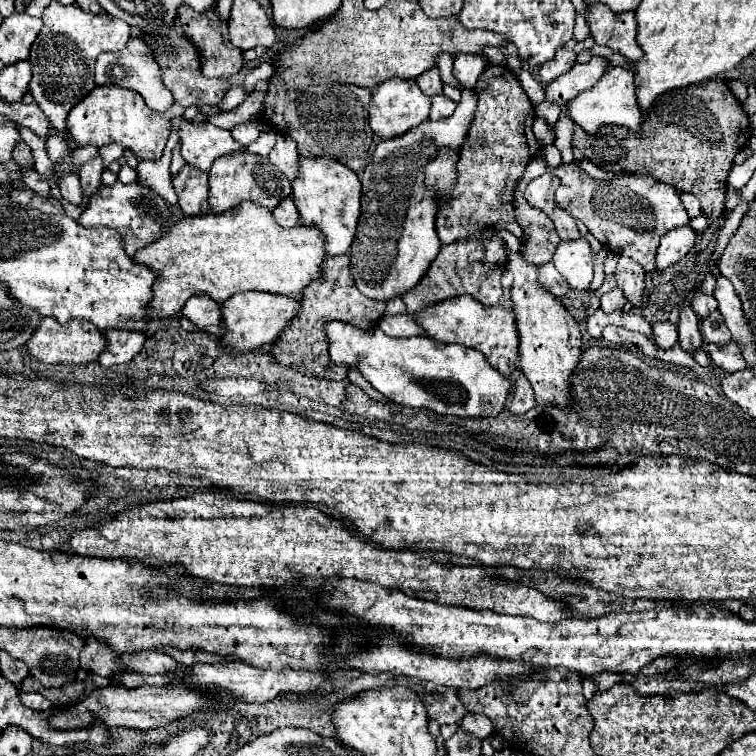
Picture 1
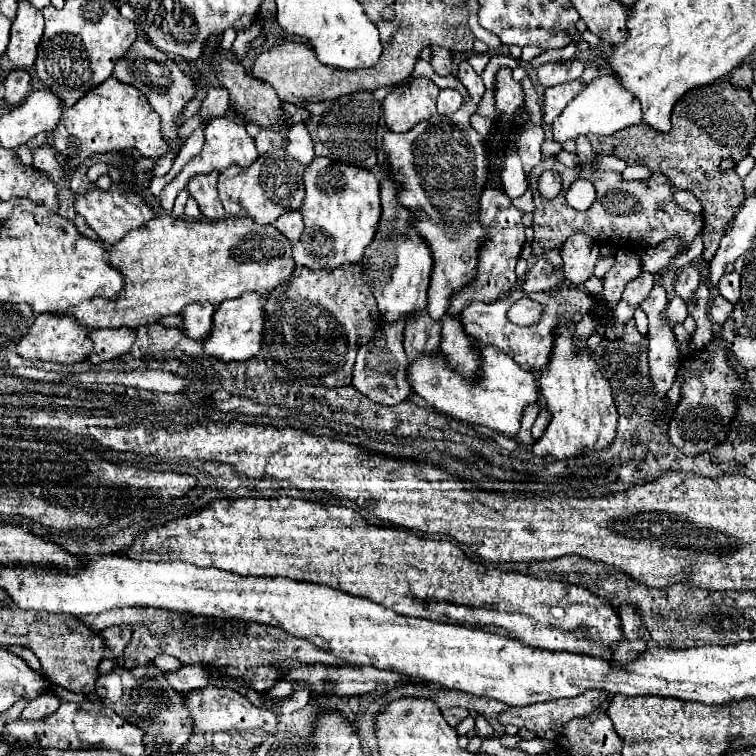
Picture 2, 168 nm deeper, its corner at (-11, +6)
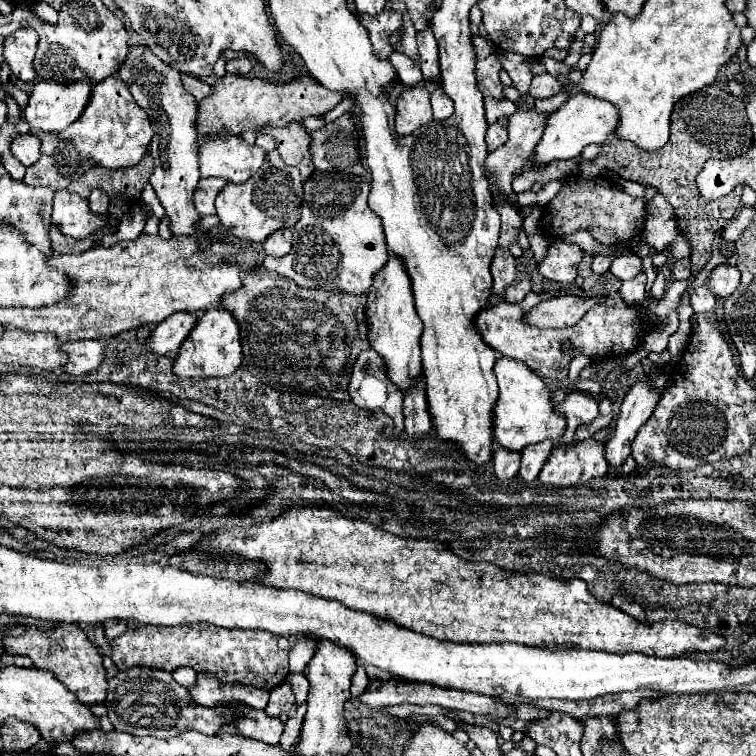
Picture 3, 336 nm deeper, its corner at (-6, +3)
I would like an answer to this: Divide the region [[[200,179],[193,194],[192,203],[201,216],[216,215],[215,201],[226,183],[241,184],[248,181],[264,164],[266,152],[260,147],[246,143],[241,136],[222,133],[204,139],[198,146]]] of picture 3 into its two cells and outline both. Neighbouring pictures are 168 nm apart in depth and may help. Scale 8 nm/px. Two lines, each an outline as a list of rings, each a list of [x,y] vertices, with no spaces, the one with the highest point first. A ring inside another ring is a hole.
[[[222,133],[204,139],[198,146],[200,178],[222,177],[241,184],[264,164],[266,152],[246,143],[241,136]]]
[[[222,177],[200,178],[193,194],[192,203],[201,216],[216,215],[215,201],[219,191],[226,187],[228,181]]]

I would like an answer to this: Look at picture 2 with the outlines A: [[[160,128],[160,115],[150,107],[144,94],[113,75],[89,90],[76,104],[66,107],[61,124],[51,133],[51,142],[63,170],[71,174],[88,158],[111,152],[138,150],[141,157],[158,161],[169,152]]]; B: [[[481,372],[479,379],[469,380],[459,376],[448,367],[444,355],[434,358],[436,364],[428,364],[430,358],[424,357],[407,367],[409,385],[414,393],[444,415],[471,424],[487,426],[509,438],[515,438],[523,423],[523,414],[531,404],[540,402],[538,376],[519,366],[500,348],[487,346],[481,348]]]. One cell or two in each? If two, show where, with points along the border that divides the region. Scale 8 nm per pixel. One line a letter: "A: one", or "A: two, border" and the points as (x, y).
A: one
B: one

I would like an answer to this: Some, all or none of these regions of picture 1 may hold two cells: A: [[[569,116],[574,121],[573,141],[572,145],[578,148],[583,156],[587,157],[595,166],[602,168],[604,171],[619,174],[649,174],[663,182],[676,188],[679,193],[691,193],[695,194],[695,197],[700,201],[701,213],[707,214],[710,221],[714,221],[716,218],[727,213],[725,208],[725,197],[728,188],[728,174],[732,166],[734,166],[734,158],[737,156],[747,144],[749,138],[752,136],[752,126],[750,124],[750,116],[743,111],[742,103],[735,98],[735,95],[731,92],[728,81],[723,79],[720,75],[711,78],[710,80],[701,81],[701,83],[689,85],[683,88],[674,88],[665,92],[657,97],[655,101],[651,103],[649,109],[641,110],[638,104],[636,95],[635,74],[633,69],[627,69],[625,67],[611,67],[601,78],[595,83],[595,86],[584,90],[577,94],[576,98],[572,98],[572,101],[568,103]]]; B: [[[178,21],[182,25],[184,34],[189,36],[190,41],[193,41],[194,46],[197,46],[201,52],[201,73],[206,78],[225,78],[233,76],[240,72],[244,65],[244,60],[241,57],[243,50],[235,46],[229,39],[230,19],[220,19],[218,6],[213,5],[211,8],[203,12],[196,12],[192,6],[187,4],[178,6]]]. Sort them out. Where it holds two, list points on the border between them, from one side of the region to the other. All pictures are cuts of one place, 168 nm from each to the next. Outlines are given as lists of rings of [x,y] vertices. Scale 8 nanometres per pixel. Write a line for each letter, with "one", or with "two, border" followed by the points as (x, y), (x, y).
A: two, border (643, 112), (637, 131), (622, 125), (603, 124), (595, 133), (589, 133), (575, 124)
B: one

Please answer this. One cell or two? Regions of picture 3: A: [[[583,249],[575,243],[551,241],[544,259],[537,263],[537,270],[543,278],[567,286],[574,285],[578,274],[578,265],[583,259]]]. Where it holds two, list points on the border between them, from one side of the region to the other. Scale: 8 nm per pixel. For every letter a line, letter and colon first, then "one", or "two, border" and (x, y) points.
A: one

